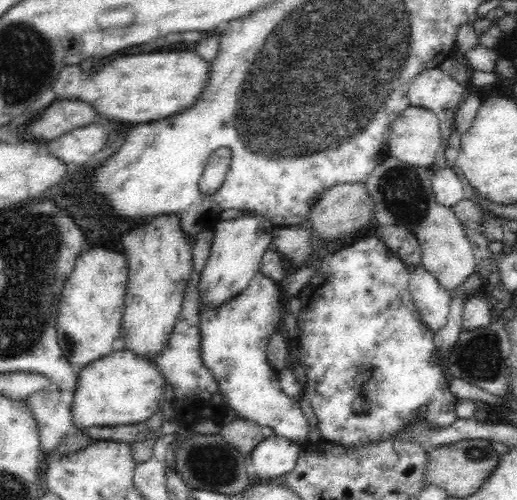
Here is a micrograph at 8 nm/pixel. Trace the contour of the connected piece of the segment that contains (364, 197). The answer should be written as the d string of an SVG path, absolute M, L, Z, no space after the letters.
M364 182L342 183L325 190L311 206L307 218L311 222L313 236L330 241L364 228L372 220L372 212L373 202Z

